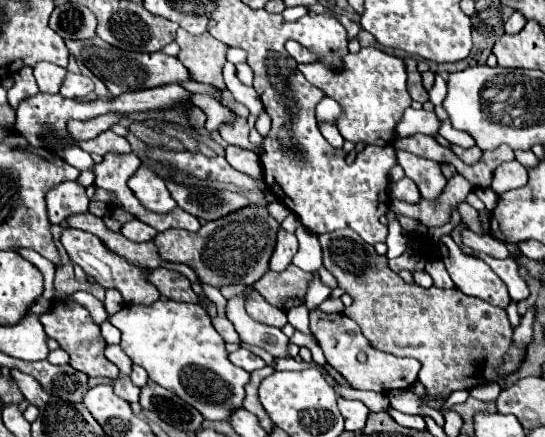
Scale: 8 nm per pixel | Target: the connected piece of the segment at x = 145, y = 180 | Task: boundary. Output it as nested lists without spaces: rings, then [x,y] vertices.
[[[144,162],[140,164],[140,168],[136,170],[136,174],[130,176],[128,180],[130,190],[136,194],[136,198],[140,200],[140,204],[152,212],[170,212],[176,208],[176,202],[172,200],[164,180]]]

